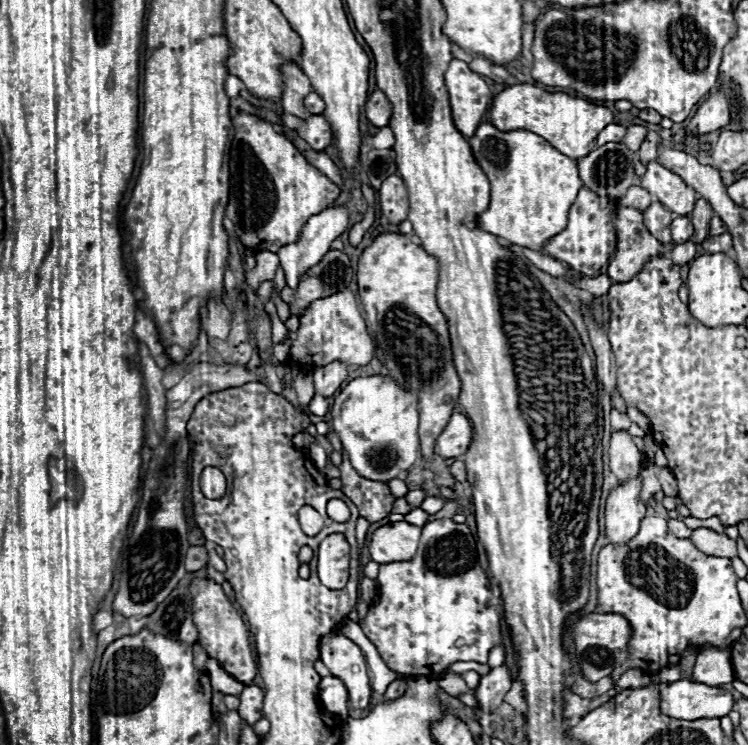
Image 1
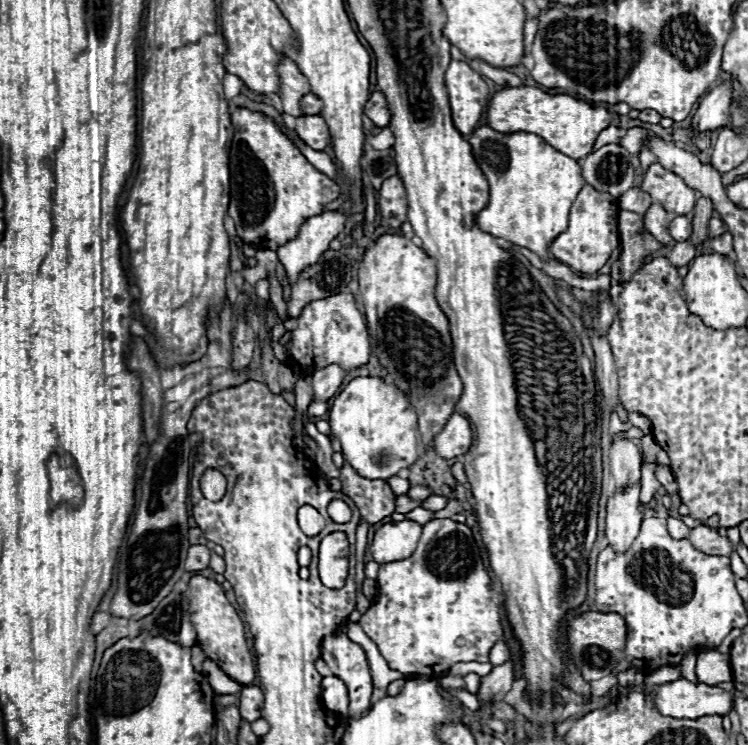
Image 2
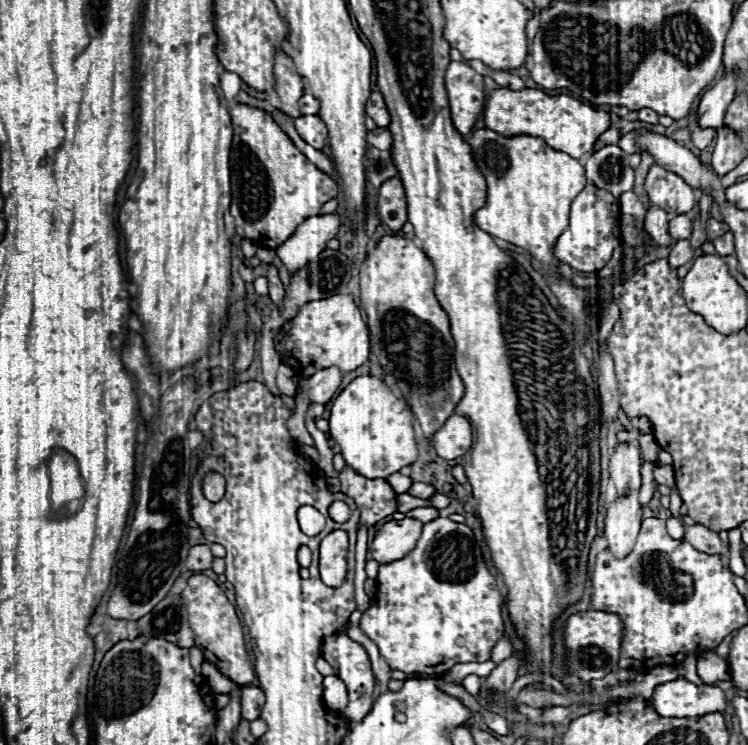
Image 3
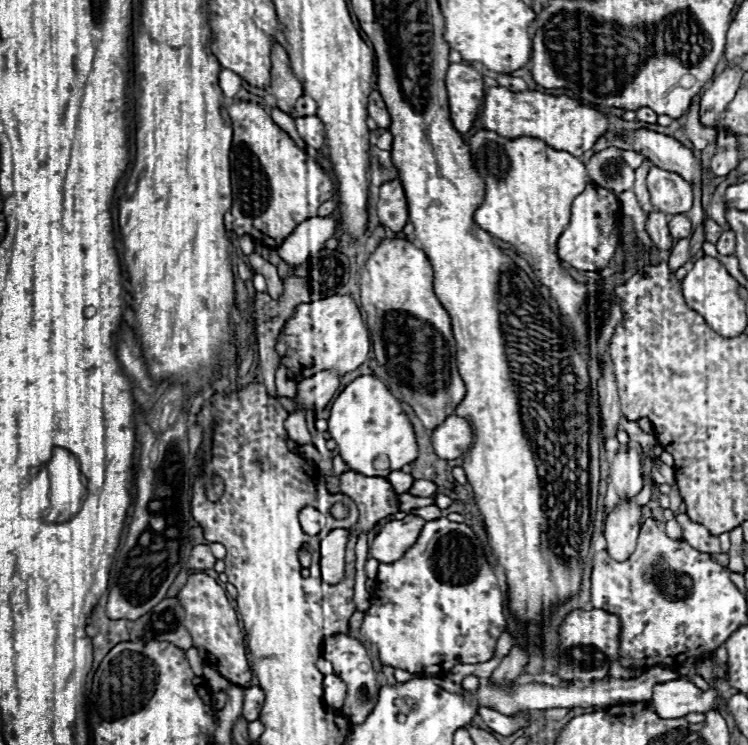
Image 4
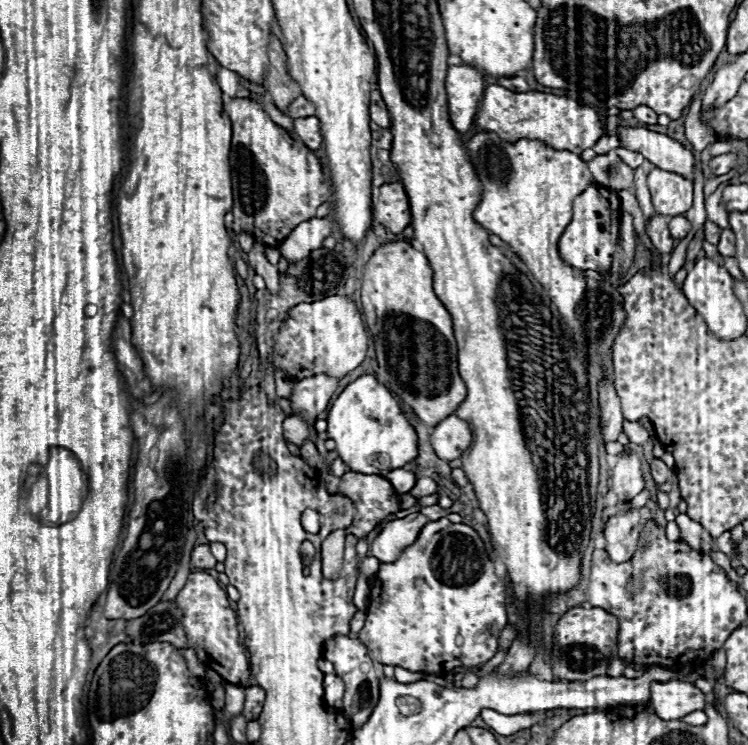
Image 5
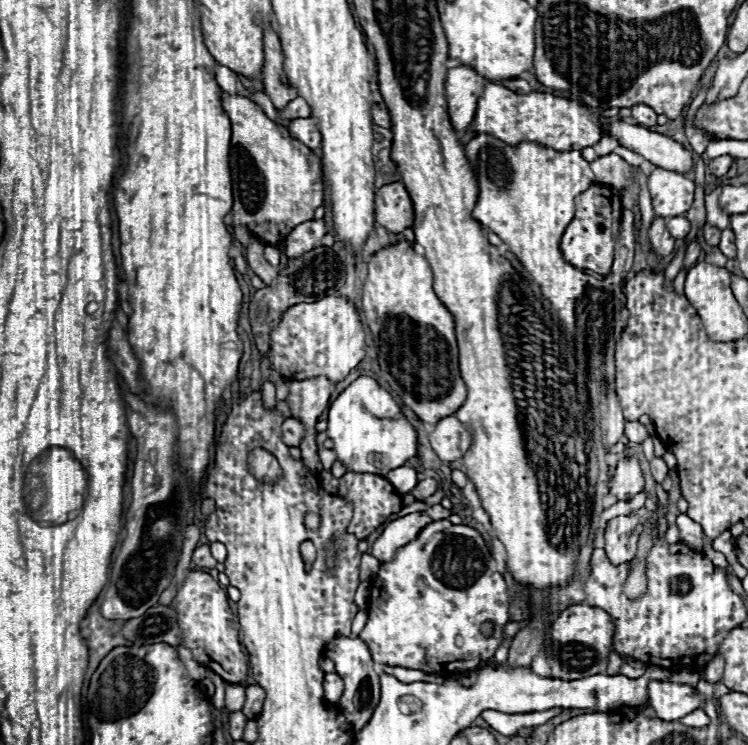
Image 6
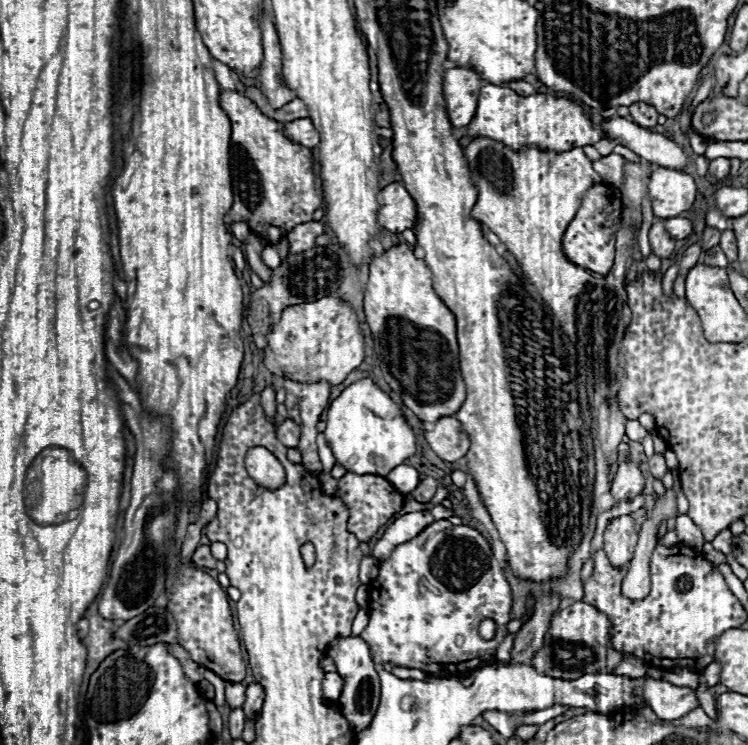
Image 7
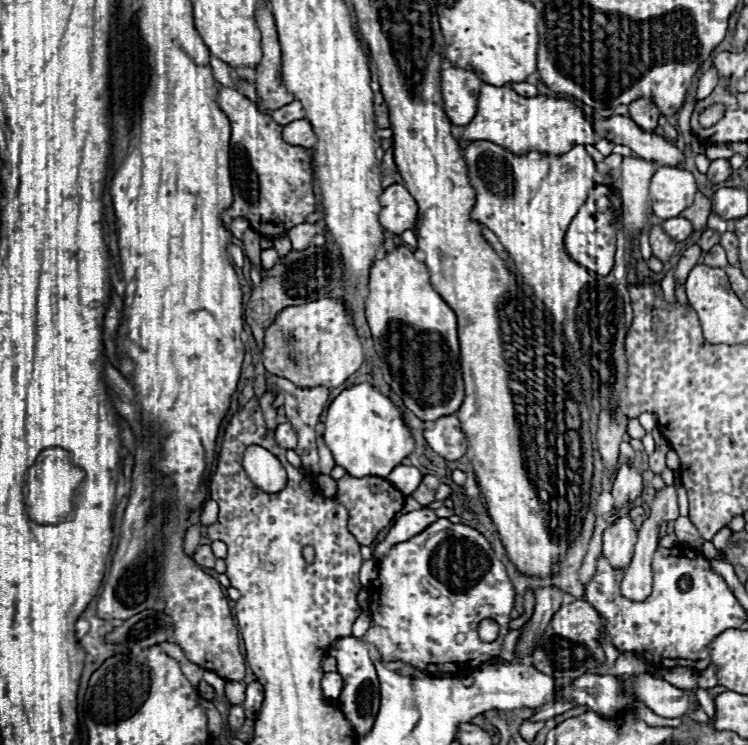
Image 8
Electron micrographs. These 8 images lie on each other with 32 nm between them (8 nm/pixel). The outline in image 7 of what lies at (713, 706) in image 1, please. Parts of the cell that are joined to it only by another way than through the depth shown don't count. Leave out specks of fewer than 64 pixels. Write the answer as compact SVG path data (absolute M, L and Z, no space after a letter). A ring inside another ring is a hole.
M648 676L642 682L642 700L662 720L682 718L700 706L692 688L680 688L666 680L654 680Z

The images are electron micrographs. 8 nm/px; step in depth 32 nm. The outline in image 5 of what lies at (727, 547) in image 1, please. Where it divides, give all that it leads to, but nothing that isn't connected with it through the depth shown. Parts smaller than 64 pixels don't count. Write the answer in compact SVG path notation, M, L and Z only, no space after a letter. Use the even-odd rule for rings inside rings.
M678 514L676 524L680 526L680 540L688 542L688 546L692 546L694 550L712 550L714 548L714 538L710 538L706 534L706 530L698 522L690 520L686 514Z

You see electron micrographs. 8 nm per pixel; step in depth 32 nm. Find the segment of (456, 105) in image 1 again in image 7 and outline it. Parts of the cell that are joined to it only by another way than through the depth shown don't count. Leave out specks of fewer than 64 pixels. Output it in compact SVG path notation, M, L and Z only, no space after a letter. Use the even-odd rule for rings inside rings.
M450 68L444 72L444 100L450 122L456 128L468 126L476 114L476 102L480 96L480 88L486 82L474 72L464 68Z

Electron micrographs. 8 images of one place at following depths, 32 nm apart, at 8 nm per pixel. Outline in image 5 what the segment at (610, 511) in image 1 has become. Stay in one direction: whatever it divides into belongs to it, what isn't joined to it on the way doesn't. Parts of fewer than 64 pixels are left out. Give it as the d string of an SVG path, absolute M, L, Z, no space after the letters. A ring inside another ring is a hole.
M630 510L626 514L612 516L606 522L606 530L604 530L606 552L612 562L616 562L616 564L628 562L634 556L640 530L642 530L642 524L640 524L638 510Z

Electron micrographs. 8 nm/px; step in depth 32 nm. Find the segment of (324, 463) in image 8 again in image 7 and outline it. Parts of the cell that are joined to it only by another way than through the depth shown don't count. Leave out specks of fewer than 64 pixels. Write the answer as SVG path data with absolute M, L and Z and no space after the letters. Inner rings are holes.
M320 433L316 438L316 443L318 447L318 454L320 458L320 462L322 464L322 472L329 473L334 464L336 463L334 454L329 446L326 444L326 439L320 437Z

